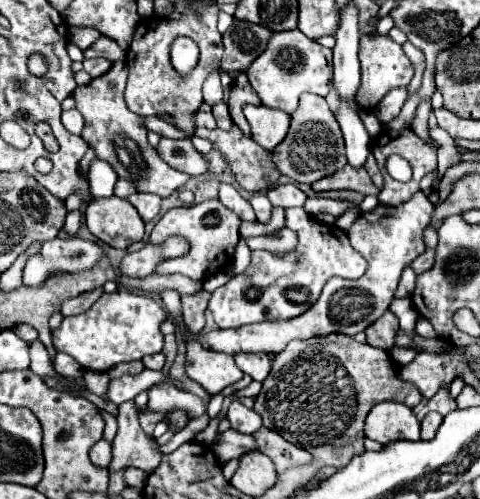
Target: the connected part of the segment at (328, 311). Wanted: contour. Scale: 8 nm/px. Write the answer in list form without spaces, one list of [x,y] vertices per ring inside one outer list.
[[[417,192],[411,200],[399,204],[399,206],[383,206],[379,204],[371,212],[361,212],[359,220],[351,226],[349,240],[351,245],[368,262],[369,270],[359,280],[343,280],[343,278],[331,278],[319,300],[303,312],[303,316],[295,316],[291,320],[277,320],[277,322],[259,322],[249,324],[243,328],[231,328],[231,330],[215,330],[209,334],[197,336],[199,342],[207,342],[213,350],[235,354],[235,352],[281,352],[291,340],[305,340],[313,336],[327,336],[333,332],[355,336],[357,332],[363,332],[369,324],[373,324],[377,318],[383,316],[383,312],[389,308],[393,294],[397,290],[401,272],[419,256],[425,252],[423,244],[423,230],[431,224],[435,206],[431,200]]]

